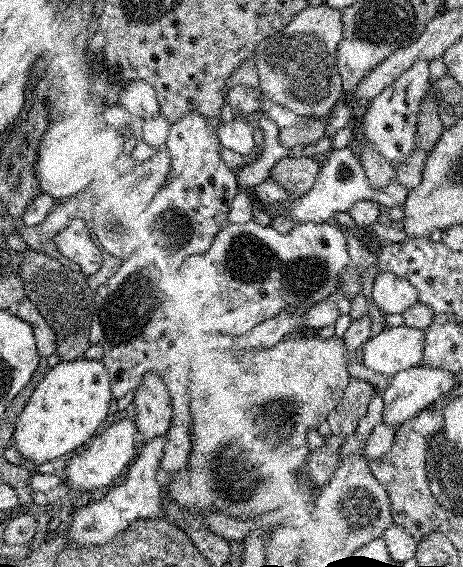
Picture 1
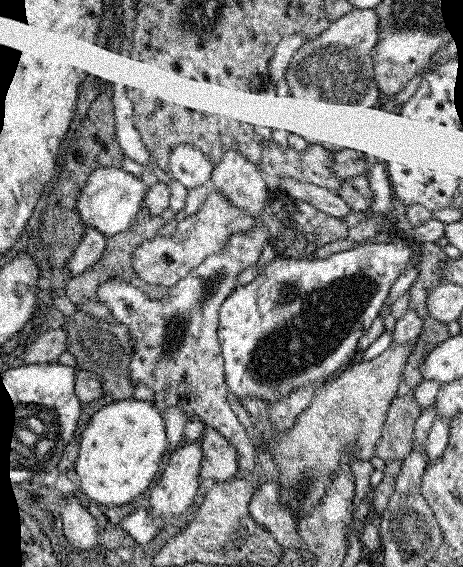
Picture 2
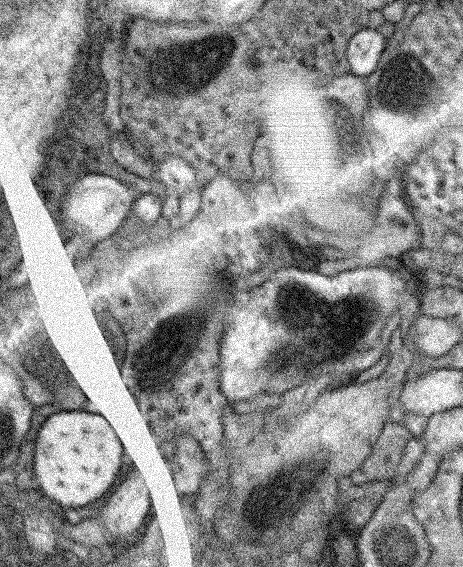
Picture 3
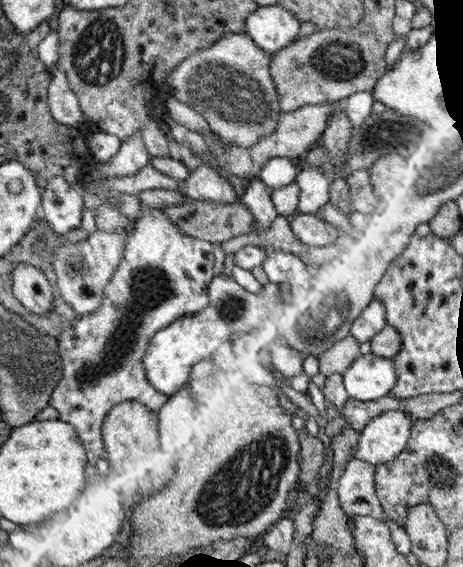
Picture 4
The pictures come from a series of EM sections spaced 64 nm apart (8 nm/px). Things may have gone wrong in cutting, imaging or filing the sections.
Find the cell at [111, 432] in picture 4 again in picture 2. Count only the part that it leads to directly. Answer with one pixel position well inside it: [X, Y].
[222, 462]

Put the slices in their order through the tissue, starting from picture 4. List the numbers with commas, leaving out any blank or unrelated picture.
4, 1, 3, 2

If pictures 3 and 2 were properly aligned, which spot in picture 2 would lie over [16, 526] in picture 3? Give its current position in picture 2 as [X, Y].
[56, 530]

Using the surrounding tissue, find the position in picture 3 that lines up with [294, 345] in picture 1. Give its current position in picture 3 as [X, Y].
[331, 394]

